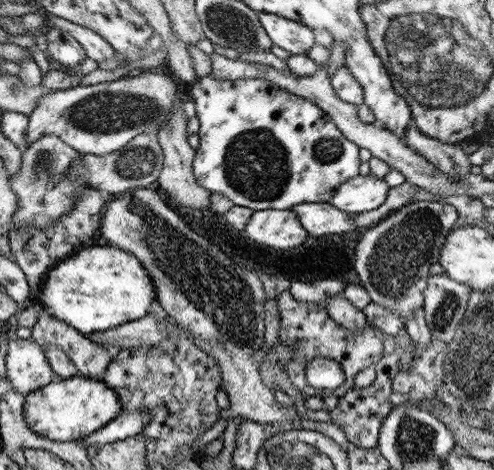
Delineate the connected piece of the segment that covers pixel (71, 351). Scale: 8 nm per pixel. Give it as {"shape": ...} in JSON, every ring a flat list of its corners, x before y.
{"shape":[[40,305,36,309,37,320,30,328,30,338,39,348,44,345,57,347,72,362,78,375,96,377,111,364,110,352,88,341,84,335,74,331,58,318,48,317]]}

